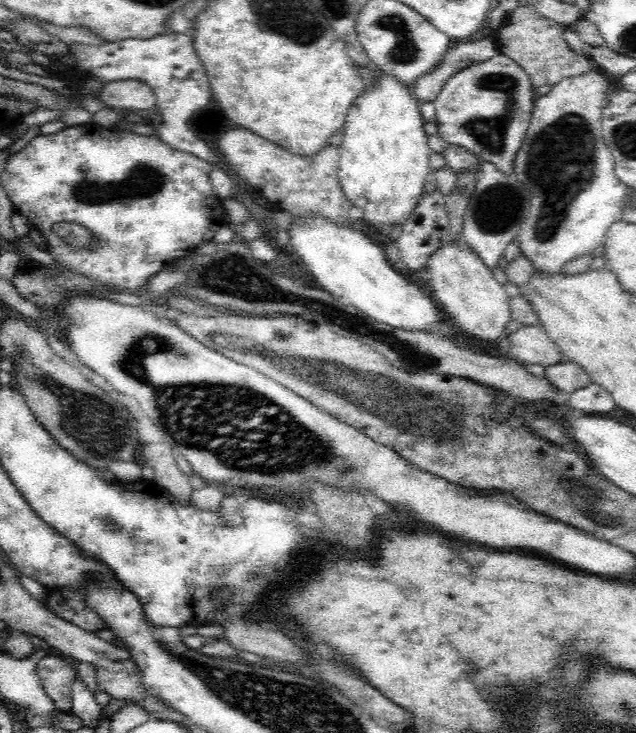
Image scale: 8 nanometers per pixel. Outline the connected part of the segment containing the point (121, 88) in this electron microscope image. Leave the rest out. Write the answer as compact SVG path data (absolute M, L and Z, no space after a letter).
M116 80L103 86L100 102L106 107L125 110L150 110L156 106L153 90L139 80Z

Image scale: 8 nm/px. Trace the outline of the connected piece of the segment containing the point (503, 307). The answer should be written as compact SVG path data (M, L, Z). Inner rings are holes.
M451 240L445 243L437 252L430 258L426 268L430 273L429 283L430 294L434 294L432 298L444 308L446 319L451 320L456 327L467 335L475 336L486 342L498 342L506 338L506 326L513 322L513 317L508 304L508 296L503 288L503 285L494 278L492 271L478 259L474 250L470 247L460 247L460 243L452 243Z

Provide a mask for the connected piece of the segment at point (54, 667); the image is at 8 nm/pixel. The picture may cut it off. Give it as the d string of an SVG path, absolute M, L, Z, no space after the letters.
M48 654L39 661L37 673L43 689L52 697L57 710L72 714L71 690L77 678L74 664L66 662L58 654Z

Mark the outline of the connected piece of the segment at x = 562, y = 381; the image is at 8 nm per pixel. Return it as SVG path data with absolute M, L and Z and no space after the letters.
M570 360L547 366L545 377L565 397L593 384L584 368Z

